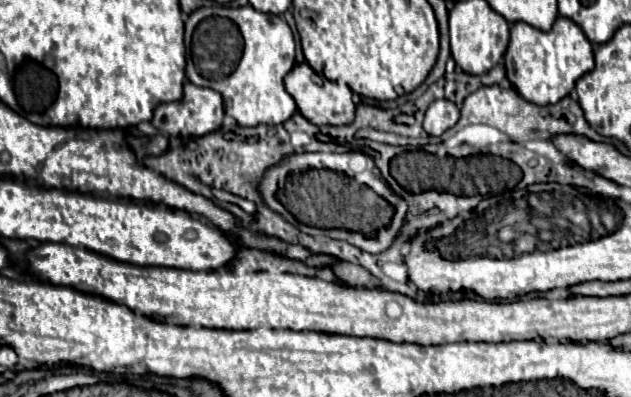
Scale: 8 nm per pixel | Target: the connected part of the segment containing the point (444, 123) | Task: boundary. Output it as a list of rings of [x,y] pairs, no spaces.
[[[434,100],[424,116],[424,130],[430,136],[442,136],[446,130],[450,130],[460,118],[460,110],[450,100]]]

